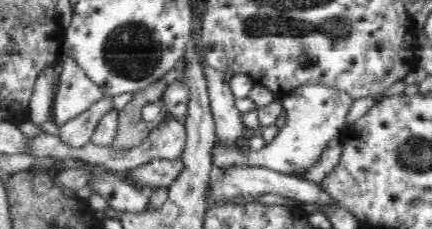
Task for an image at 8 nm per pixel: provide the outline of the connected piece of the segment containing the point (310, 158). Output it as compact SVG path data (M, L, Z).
M310 83L298 86L292 92L279 97L277 106L282 106L286 111L286 121L279 128L277 136L269 144L266 144L262 150L254 152L250 149L234 149L228 147L228 145L222 146L217 140L211 152L213 163L219 168L228 168L228 166L261 166L262 168L269 168L284 174L303 173L307 171L307 168L314 166L319 161L324 149L332 141L332 138L339 138L342 135L344 128L347 126L346 116L350 112L352 102L354 102L354 99L348 93L331 86Z

